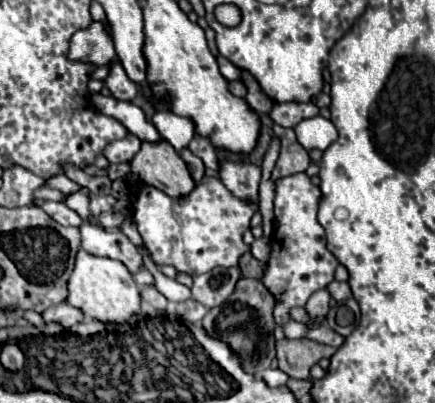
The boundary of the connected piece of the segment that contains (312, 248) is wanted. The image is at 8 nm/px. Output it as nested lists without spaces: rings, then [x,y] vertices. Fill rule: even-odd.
[[[292,174],[274,182],[274,216],[278,228],[272,236],[272,254],[268,260],[266,274],[262,278],[264,286],[274,294],[276,308],[274,318],[278,324],[290,320],[288,310],[292,306],[304,306],[310,294],[324,288],[334,280],[334,270],[338,266],[336,256],[326,248],[324,228],[320,226],[316,212],[320,204],[320,188],[314,186],[308,174]]]

